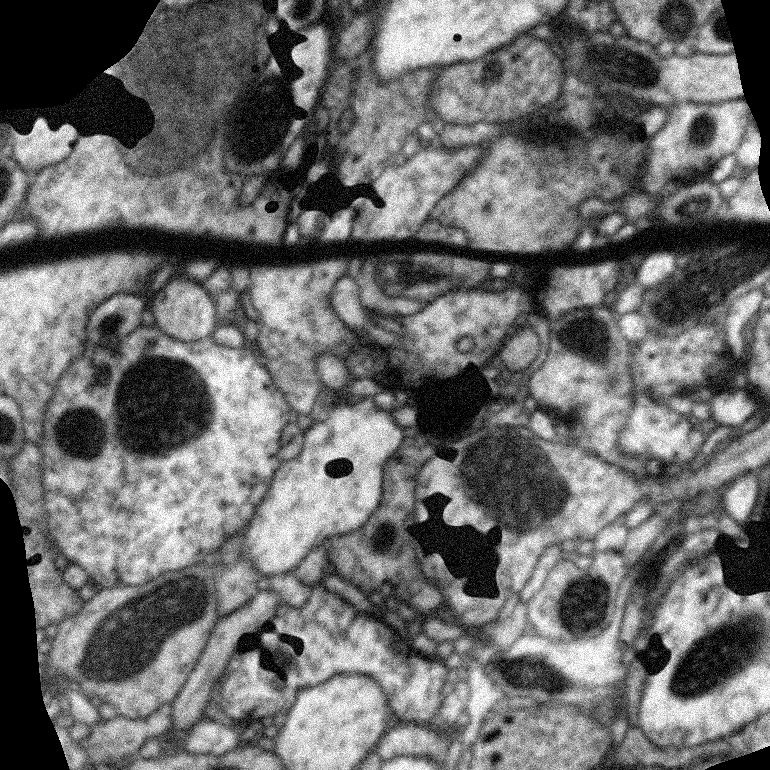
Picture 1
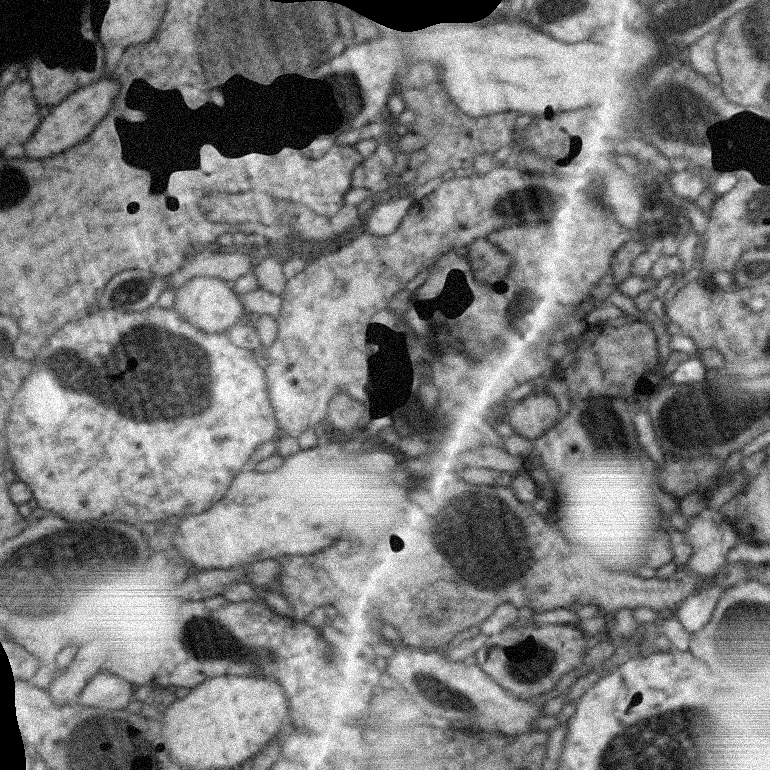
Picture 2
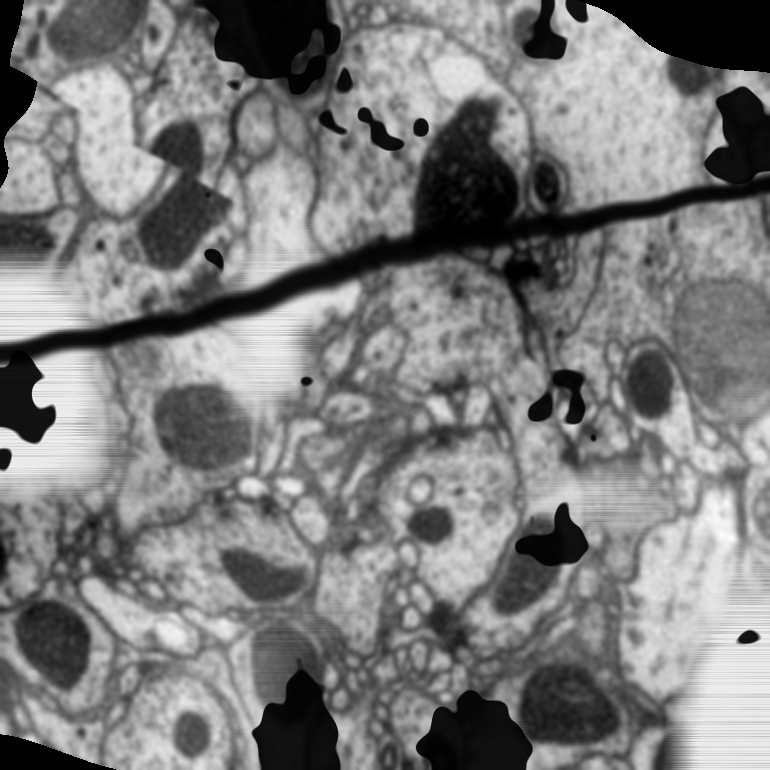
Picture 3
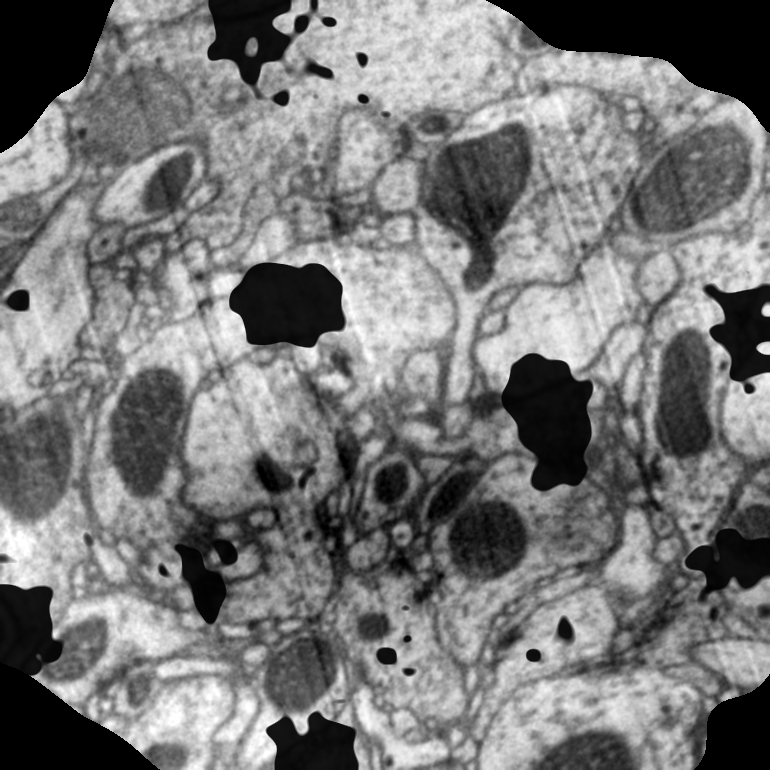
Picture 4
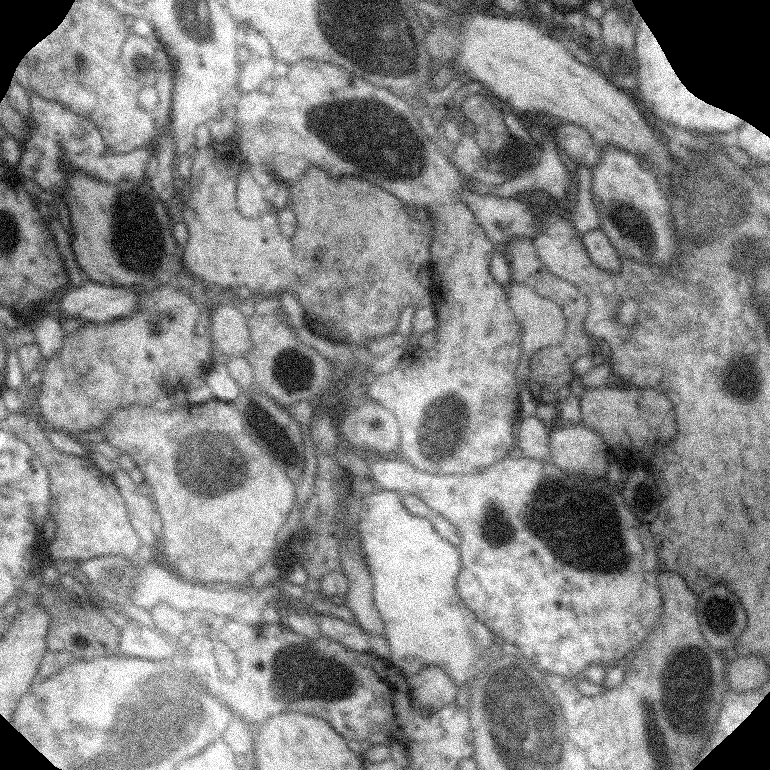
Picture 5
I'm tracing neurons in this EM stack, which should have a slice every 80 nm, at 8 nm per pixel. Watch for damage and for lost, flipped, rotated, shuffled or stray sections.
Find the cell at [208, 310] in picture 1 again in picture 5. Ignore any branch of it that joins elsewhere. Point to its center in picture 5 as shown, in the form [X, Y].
[577, 449]

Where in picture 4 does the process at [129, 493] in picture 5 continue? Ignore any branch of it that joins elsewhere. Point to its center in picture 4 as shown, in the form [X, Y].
[552, 590]

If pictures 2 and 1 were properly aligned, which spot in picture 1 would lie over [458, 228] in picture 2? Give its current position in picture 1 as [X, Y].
[400, 222]

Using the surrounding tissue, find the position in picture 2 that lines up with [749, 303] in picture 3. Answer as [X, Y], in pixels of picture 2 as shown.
[213, 23]

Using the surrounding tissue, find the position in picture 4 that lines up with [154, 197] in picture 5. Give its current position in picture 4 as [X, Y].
[269, 657]

